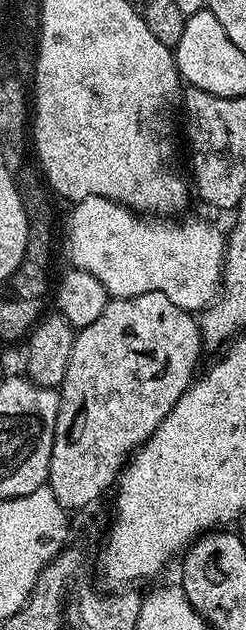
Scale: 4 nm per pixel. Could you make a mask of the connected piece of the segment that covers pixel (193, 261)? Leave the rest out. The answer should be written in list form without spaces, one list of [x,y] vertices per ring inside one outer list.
[[[95,194],[79,197],[66,226],[69,265],[96,276],[111,299],[160,292],[180,308],[201,312],[218,295],[227,235],[202,218],[159,220]]]

